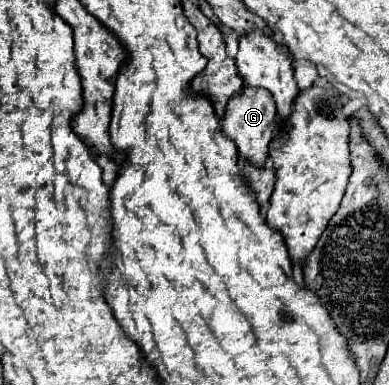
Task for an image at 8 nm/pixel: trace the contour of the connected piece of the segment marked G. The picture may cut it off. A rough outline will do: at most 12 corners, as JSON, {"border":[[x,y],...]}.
{"border":[[245,86],[223,132],[243,160],[265,166],[275,102]]}

